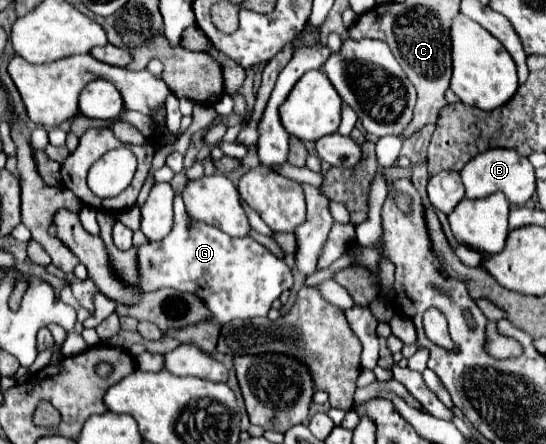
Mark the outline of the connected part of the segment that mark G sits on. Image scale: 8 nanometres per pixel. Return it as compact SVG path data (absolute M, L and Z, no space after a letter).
M178 194L174 198L174 228L172 232L160 240L160 242L148 242L138 248L138 268L142 276L142 292L154 292L158 288L176 288L180 292L192 292L198 294L212 320L218 324L226 324L234 318L256 318L256 316L266 316L272 302L288 288L292 288L292 272L286 266L284 260L276 258L272 252L268 252L262 244L252 240L250 236L246 238L232 238L208 224L200 224L192 220L184 208L184 200Z

